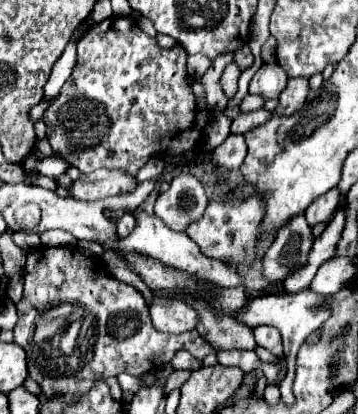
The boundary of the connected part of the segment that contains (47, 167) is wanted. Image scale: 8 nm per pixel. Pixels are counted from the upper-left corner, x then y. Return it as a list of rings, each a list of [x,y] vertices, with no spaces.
[[[30,154],[30,156],[22,162],[22,168],[36,168],[40,174],[58,180],[60,176],[68,174],[68,170],[72,168],[72,164],[70,164],[68,160],[64,160],[64,158],[60,158],[60,156],[50,156],[50,158],[38,160],[34,154]]]

